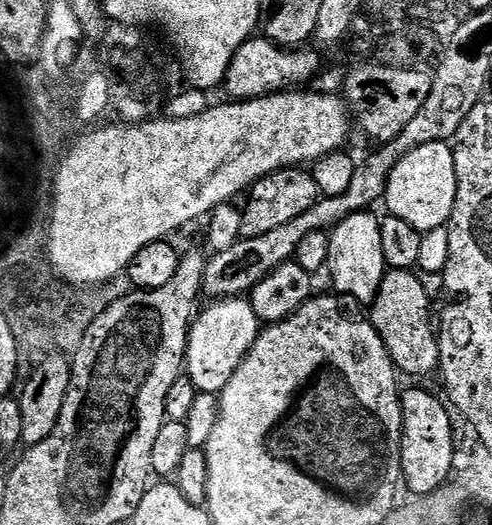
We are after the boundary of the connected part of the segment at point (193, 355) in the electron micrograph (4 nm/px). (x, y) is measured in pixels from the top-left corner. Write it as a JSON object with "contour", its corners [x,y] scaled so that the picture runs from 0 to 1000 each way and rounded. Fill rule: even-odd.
{"contour":[[[498,570],[435,571],[407,590],[384,630],[380,718],[413,750],[447,750],[510,669],[526,632],[512,579]]]}

